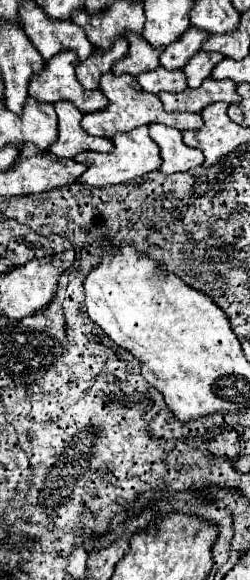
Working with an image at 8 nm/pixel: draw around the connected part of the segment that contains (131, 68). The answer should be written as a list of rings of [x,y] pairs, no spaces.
[[[126,34],[128,38],[128,54],[126,58],[120,58],[114,62],[112,72],[114,74],[132,74],[138,76],[148,70],[156,70],[160,66],[158,56],[162,54],[164,48],[152,48],[140,34]]]

